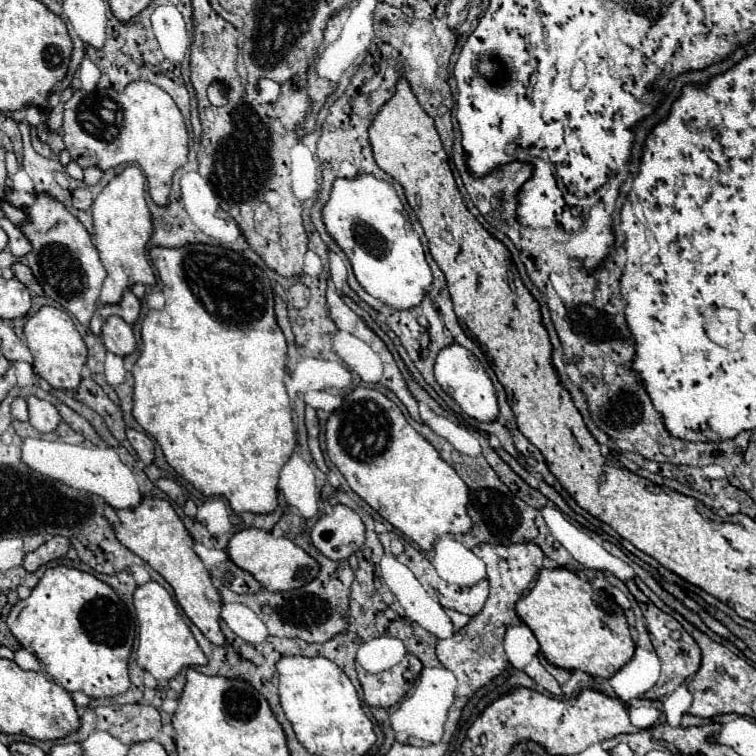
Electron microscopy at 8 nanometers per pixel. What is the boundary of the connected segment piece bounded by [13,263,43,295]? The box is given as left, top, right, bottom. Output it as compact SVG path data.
M15 263L15 265L13 265L13 273L15 273L15 277L17 277L29 291L33 291L33 293L37 293L37 295L43 295L41 285L37 283L37 279L33 277L31 269L29 269L25 263Z

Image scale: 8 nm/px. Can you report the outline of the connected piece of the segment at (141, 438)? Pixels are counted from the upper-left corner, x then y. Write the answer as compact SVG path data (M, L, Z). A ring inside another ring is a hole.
M127 429L127 439L133 445L133 449L137 451L139 459L145 465L151 465L153 463L153 441L145 433L135 431L135 429Z

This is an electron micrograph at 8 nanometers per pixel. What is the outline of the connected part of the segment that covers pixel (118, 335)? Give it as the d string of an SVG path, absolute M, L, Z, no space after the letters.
M111 315L105 321L105 325L103 325L103 337L101 339L103 339L107 351L111 351L111 353L115 353L119 357L125 357L125 355L133 353L135 347L137 347L137 341L135 341L131 325L125 323L117 315Z

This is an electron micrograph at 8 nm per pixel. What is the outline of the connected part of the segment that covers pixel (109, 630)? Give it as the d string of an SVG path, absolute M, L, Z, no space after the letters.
M67 565L49 567L41 577L41 581L31 589L31 595L13 605L11 613L7 615L7 625L15 635L15 639L19 641L19 645L35 653L35 657L43 665L43 671L69 693L81 691L87 697L95 699L95 697L115 697L129 689L127 663L135 639L133 617L127 605L117 597L117 593L91 573Z

